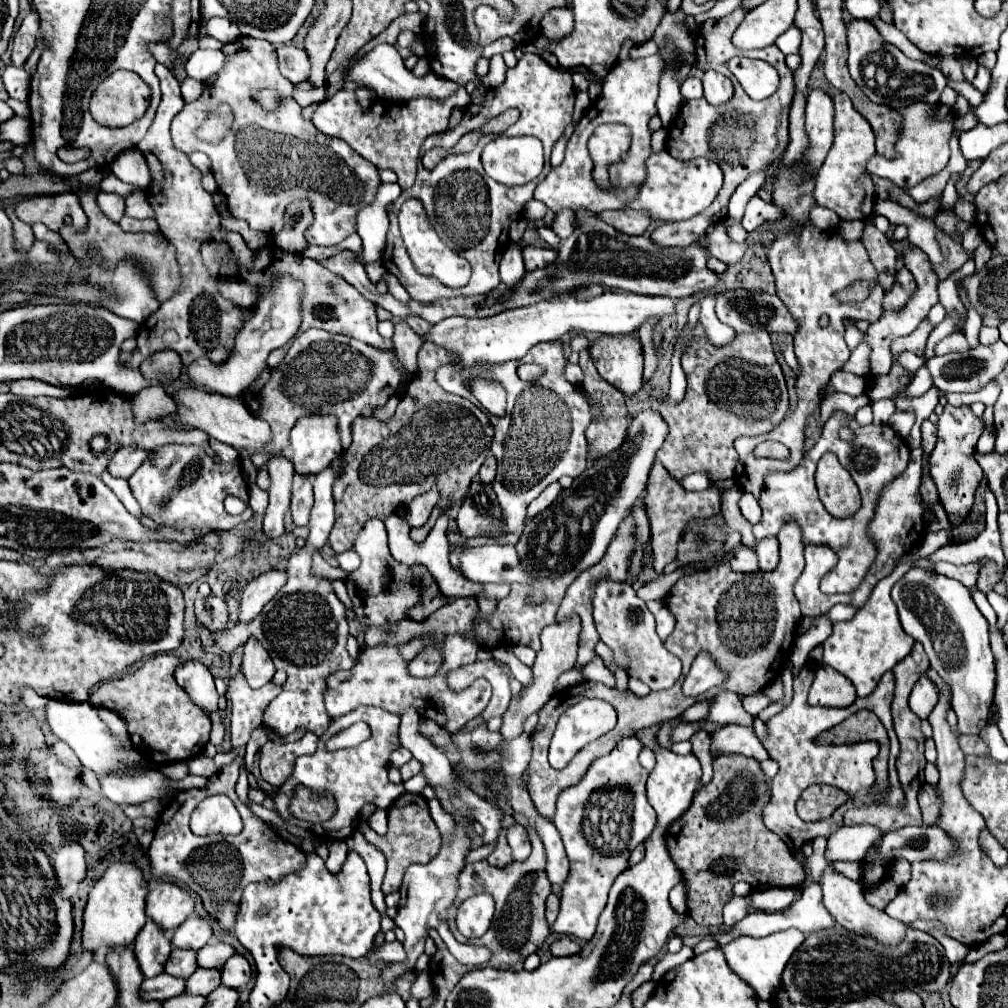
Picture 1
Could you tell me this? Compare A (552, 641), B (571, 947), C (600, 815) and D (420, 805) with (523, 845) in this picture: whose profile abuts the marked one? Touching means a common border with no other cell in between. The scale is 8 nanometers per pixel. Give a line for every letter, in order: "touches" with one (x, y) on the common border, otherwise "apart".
A: apart
B: apart
C: apart
D: apart

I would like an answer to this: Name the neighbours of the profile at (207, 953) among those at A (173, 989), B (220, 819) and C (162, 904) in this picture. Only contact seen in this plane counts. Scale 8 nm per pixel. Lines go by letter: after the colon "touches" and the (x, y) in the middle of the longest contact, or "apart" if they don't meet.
A: apart
B: apart
C: apart

